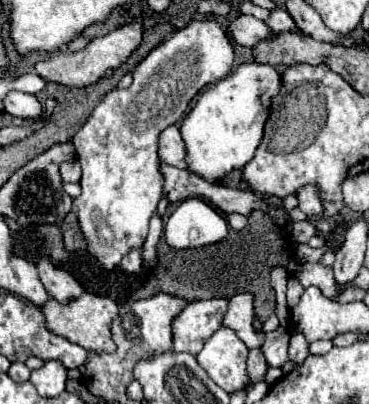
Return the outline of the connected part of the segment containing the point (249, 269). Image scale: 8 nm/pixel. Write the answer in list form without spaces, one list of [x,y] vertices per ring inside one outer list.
[[[254,210],[248,216],[248,226],[242,232],[230,232],[224,240],[196,248],[172,250],[164,238],[158,242],[158,262],[142,286],[134,292],[134,300],[150,298],[158,292],[180,296],[188,302],[204,298],[232,298],[238,292],[254,294],[254,310],[260,322],[266,322],[276,310],[276,292],[270,284],[274,266],[288,266],[294,260],[294,244],[284,226],[278,226],[268,212]]]

